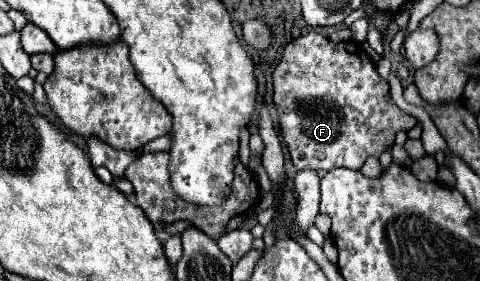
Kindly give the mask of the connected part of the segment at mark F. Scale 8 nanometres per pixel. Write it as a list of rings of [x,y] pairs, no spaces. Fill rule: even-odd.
[[[316,31],[292,39],[284,47],[272,79],[280,115],[278,127],[298,169],[346,167],[360,171],[366,157],[380,157],[382,151],[390,149],[400,129],[410,131],[416,125],[414,117],[386,103],[388,85],[356,41],[332,43]]]

